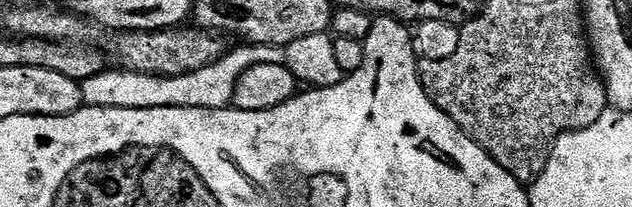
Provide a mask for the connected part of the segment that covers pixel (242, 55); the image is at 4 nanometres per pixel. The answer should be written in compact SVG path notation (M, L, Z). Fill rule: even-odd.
M251 44L237 45L237 50L232 49L219 58L214 64L206 68L198 68L198 72L190 72L173 78L163 78L157 74L143 74L123 68L106 68L98 76L90 76L85 82L80 83L80 91L84 97L85 106L101 106L102 108L206 108L207 110L223 110L233 105L235 88L241 74L258 64L284 65L286 52L282 46L253 46Z

